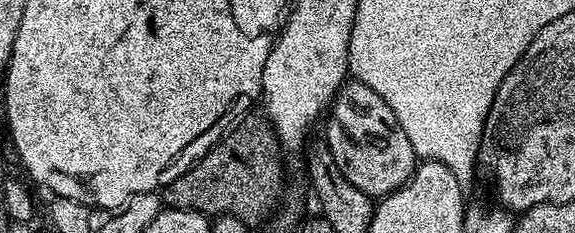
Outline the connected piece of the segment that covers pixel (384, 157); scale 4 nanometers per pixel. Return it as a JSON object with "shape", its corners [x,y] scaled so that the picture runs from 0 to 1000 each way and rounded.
{"shape":[[[614,339],[593,361],[567,485],[569,515],[560,584],[574,661],[581,661],[581,695],[588,695],[588,730],[637,837],[677,841],[720,747],[727,674],[720,627],[713,627],[713,592],[706,592],[706,558],[692,541],[685,472],[678,472],[643,369]]]}

